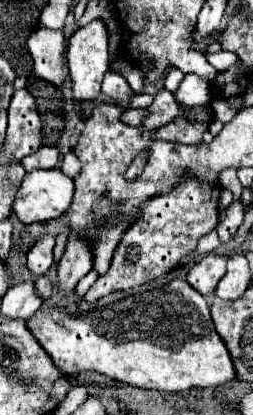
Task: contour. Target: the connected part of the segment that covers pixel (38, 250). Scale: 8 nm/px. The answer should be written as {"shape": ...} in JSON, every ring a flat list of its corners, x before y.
{"shape":[[43,235,29,249,27,267,31,269,33,275,45,275,49,271,49,267,53,265,53,247,55,247,55,237]]}

